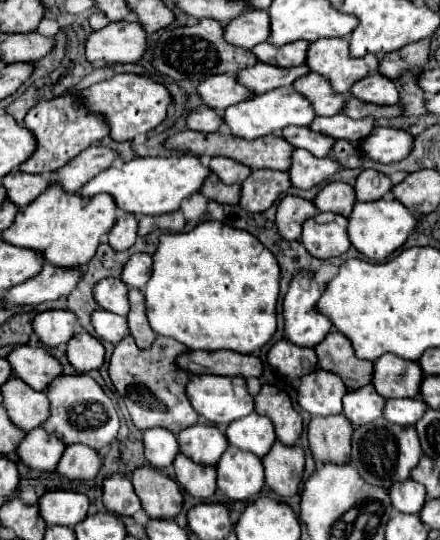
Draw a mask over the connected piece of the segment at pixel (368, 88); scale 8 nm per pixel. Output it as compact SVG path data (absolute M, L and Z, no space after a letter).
M369 74L367 78L355 82L355 86L351 86L351 90L347 94L353 98L359 98L361 102L379 104L379 106L389 106L389 104L399 102L395 84L381 74Z

